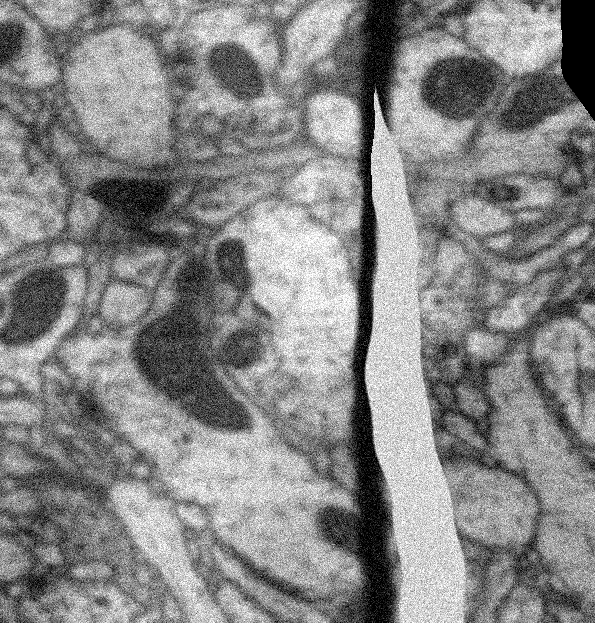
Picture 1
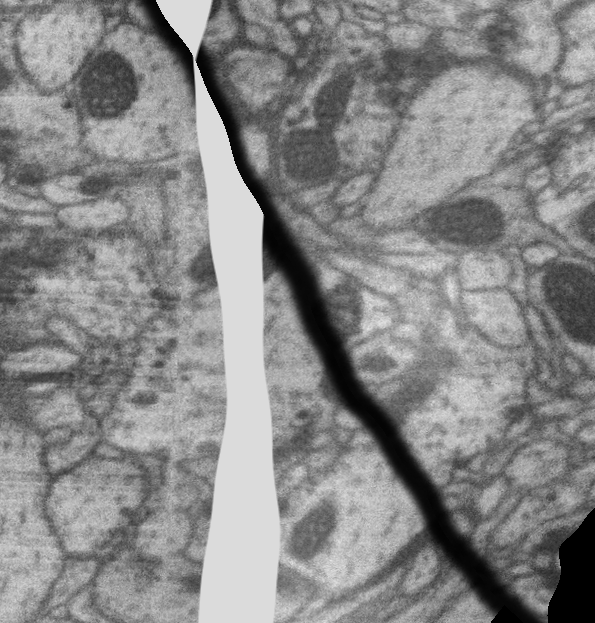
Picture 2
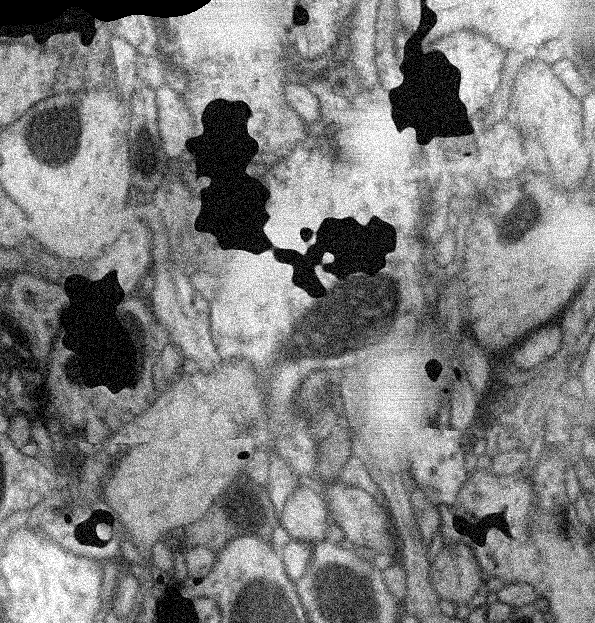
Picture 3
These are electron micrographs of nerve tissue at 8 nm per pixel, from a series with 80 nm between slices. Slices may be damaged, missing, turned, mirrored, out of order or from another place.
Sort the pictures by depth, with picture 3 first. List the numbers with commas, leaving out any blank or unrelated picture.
3, 2, 1

